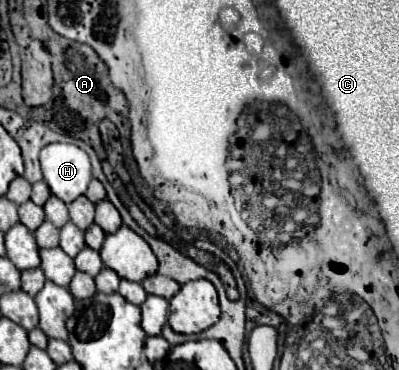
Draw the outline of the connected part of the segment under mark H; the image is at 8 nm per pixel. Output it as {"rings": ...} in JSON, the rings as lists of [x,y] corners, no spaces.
{"rings":[[[49,143],[41,151],[41,171],[51,193],[63,203],[75,201],[91,181],[89,155],[77,145]]]}

